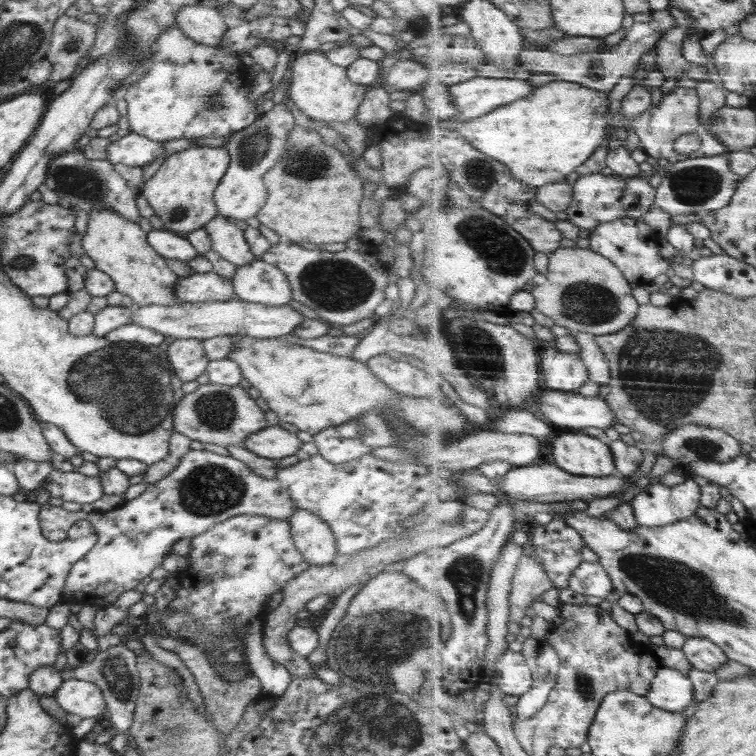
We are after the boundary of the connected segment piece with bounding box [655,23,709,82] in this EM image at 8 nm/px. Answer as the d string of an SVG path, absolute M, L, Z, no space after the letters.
M683 23L682 26L666 32L666 36L656 44L655 48L658 51L658 60L660 60L660 68L664 72L663 75L666 79L684 74L689 79L699 82L708 80L707 66L690 62L684 56L686 32L688 32L688 26Z

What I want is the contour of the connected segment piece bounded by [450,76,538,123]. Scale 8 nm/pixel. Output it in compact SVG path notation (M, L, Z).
M472 78L451 86L451 94L455 97L461 111L454 122L471 122L481 118L502 106L523 100L532 95L538 88L530 84L528 79L512 78Z

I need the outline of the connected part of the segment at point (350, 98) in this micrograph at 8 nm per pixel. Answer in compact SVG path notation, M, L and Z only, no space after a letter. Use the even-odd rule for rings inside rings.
M319 50L297 53L291 59L289 69L292 74L287 99L309 119L322 123L348 123L355 120L369 87L352 82L346 74L346 67L334 64Z

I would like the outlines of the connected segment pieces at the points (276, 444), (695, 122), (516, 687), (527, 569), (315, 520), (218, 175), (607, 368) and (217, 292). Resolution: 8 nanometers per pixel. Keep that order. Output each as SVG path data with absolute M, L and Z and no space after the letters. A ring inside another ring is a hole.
M272 425L250 435L244 440L244 447L258 456L278 461L285 456L296 454L302 443L296 433L280 425Z
M678 86L670 94L664 94L658 106L652 105L650 109L633 120L632 124L641 142L646 146L646 155L651 155L654 159L659 160L666 168L692 158L721 156L733 151L710 132L710 127L703 124L701 97L699 91L694 88L680 88ZM684 134L698 135L702 140L700 148L692 155L678 155L674 151L674 142Z
M510 650L496 668L496 680L504 692L522 696L532 690L534 674L523 653Z
M524 556L518 562L518 566L510 601L511 621L520 624L528 616L528 609L533 608L533 605L543 597L544 592L555 588L555 585L544 565L534 556Z
M296 508L288 518L292 541L309 565L326 566L339 554L336 537L330 527L312 512Z
M196 146L188 149L167 156L140 192L162 221L163 230L181 235L203 228L220 215L214 203L214 191L229 168L229 155L224 147Z
M576 333L580 341L580 356L588 365L591 372L591 381L610 385L613 382L612 363L608 360L604 349L598 343L597 335L592 333Z
M214 271L179 277L174 293L186 303L226 302L237 298L232 279L226 279Z

